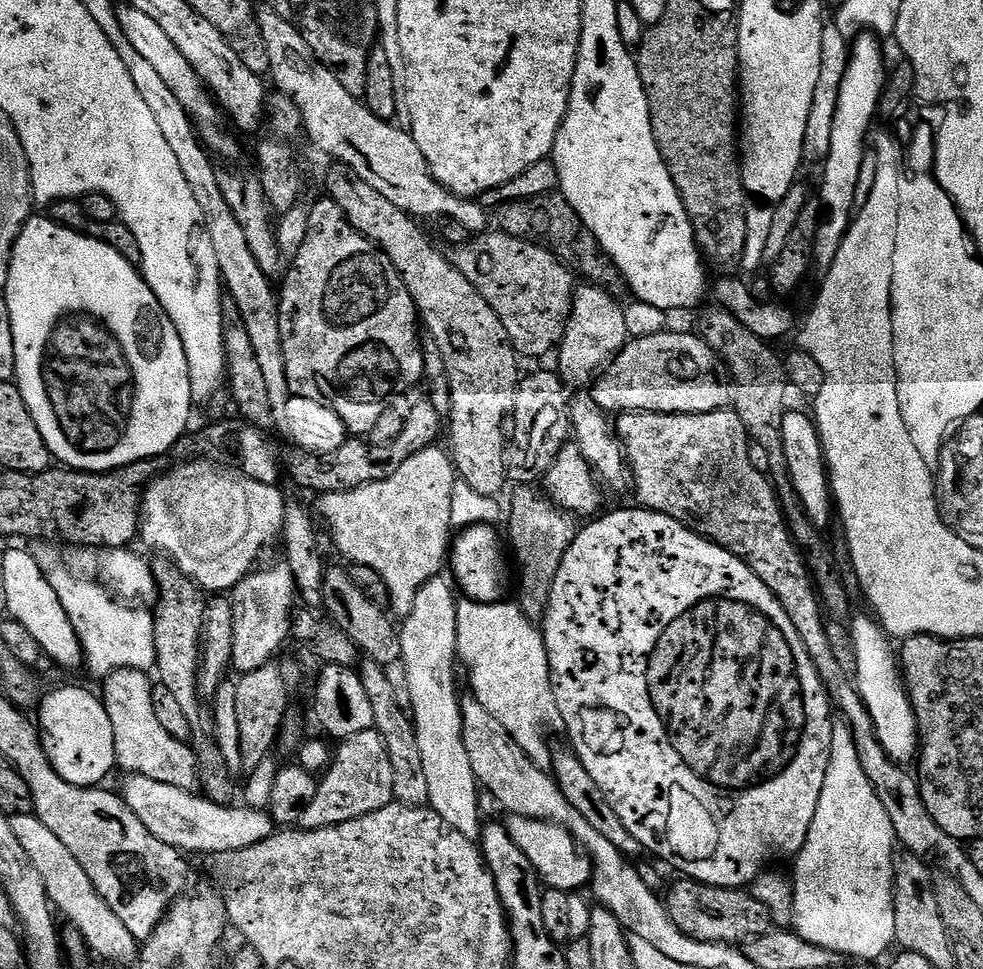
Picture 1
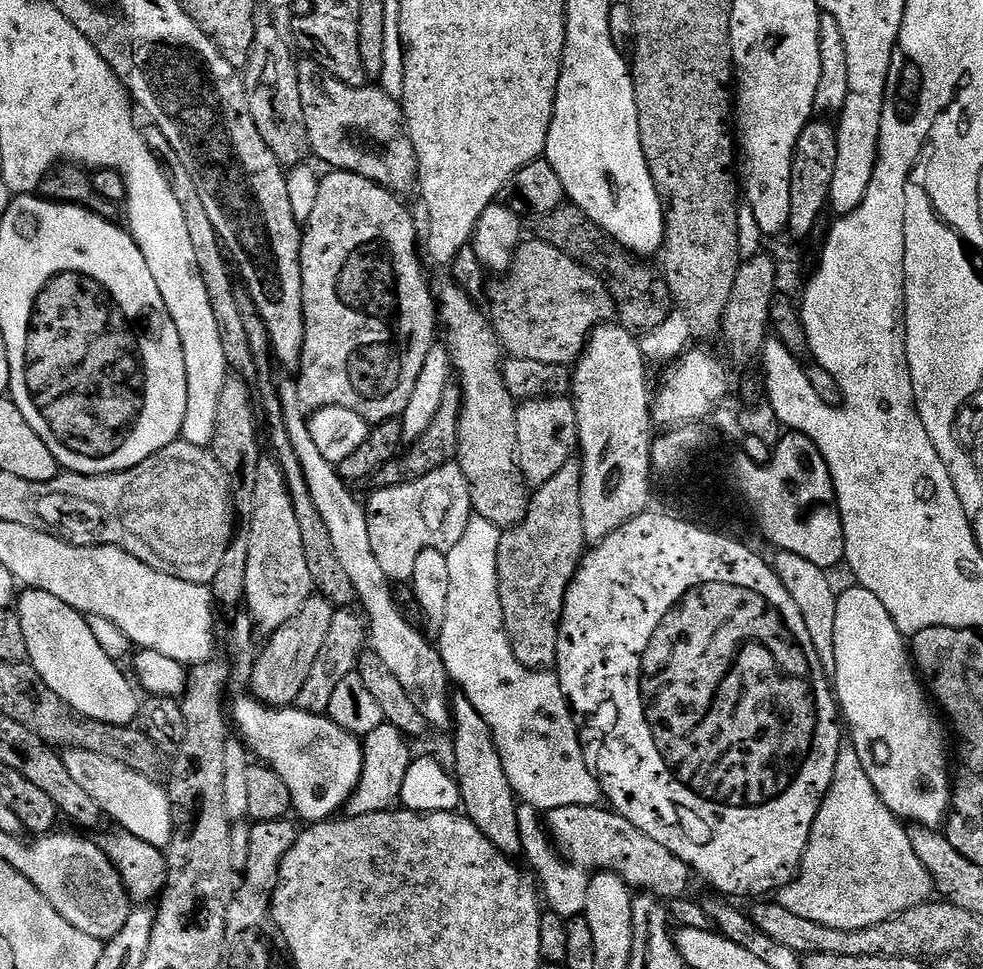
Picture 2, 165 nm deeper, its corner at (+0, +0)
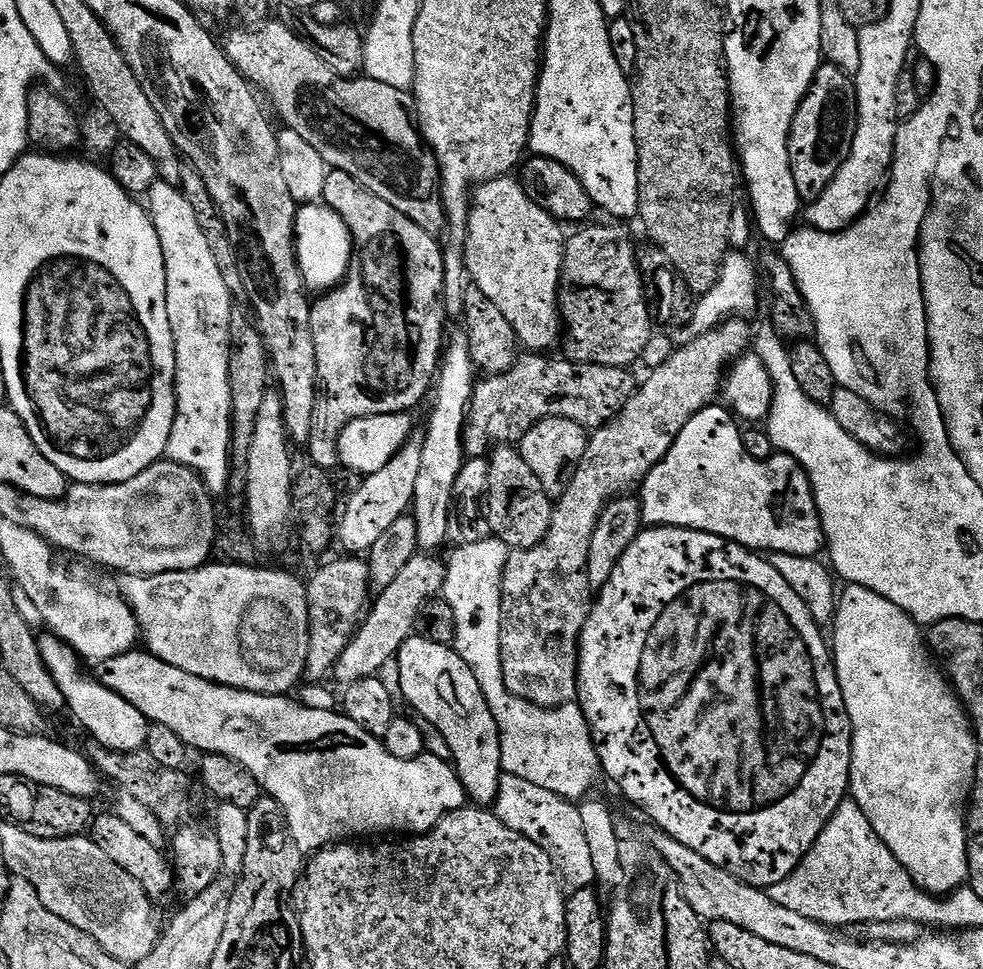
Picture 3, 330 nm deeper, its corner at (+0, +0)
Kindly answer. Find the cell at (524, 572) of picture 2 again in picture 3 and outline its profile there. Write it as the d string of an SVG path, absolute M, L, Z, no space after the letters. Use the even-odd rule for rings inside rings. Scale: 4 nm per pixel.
M744 318L727 319L720 327L713 329L712 332L694 338L689 344L679 345L675 349L677 352L673 356L666 357L645 380L642 380L635 394L630 398L630 402L626 402L623 410L610 422L606 422L601 428L595 429L589 435L586 454L582 454L582 462L578 462L578 470L574 470L574 478L566 486L564 493L555 501L550 530L546 534L546 538L542 538L542 542L538 542L538 546L534 546L533 548L509 551L506 570L502 578L502 638L500 639L500 657L502 658L502 674L506 682L506 690L510 690L510 694L514 694L526 702L534 702L543 708L560 708L563 704L571 704L576 700L576 675L578 674L578 666L580 665L580 631L582 630L582 626L586 624L586 618L590 614L594 603L594 590L590 586L590 578L586 574L586 562L590 558L590 538L594 538L594 530L598 526L598 518L602 514L604 507L613 498L623 497L625 494L631 493L628 491L632 487L635 489L637 486L643 485L644 479L650 474L650 470L654 470L654 466L658 462L662 462L662 458L666 458L670 446L674 446L674 438L678 438L678 434L682 434L682 426L686 426L686 422L690 422L690 418L694 418L694 414L698 414L703 408L707 408L709 404L713 403L721 395L722 385L726 379L728 369L749 351L748 343L752 340L752 328L747 322L749 321Z

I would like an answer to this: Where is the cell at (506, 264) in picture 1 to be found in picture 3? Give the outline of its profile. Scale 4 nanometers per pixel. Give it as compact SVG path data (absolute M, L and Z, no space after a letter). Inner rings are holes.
M624 226L616 227L620 228L581 227L576 230L581 232L567 237L564 246L564 273L560 276L560 314L566 333L563 355L579 364L628 368L643 354L652 336L654 316L636 265L638 248L636 252Z

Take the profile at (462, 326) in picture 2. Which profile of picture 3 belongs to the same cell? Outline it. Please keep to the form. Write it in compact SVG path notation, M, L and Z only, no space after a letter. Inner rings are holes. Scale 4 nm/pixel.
M497 446L488 460L488 491L482 501L482 511L488 518L491 535L506 542L510 550L533 548L546 538L552 521L553 497L538 482L534 470L526 466L519 451L512 446Z

